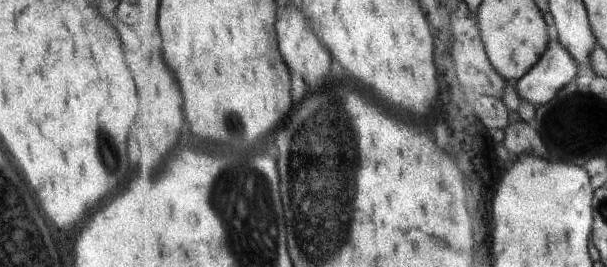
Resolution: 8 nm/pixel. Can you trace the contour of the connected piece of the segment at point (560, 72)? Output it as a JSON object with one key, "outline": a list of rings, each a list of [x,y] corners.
{"outline":[[[561,39],[552,40],[545,58],[524,79],[515,83],[516,90],[521,100],[537,109],[552,102],[578,76],[580,70],[578,62]]]}

